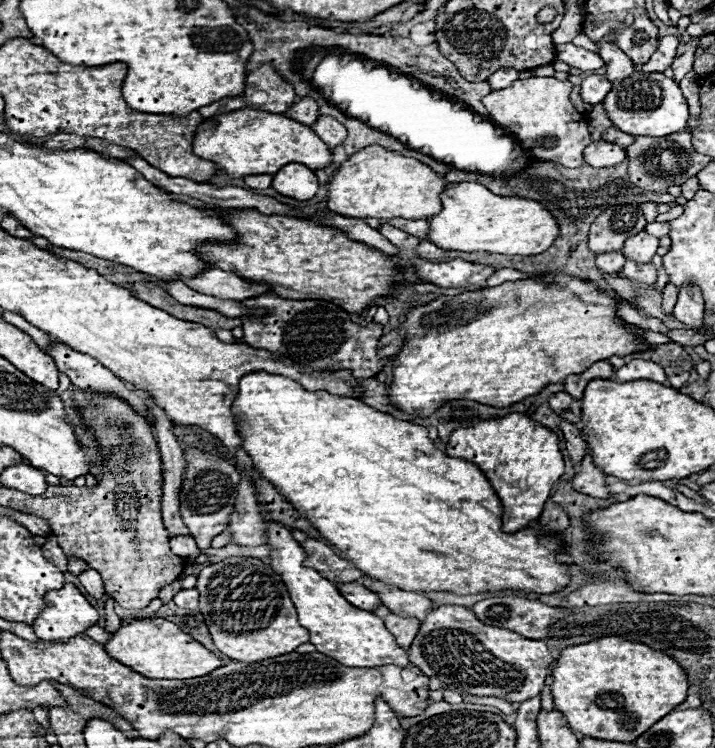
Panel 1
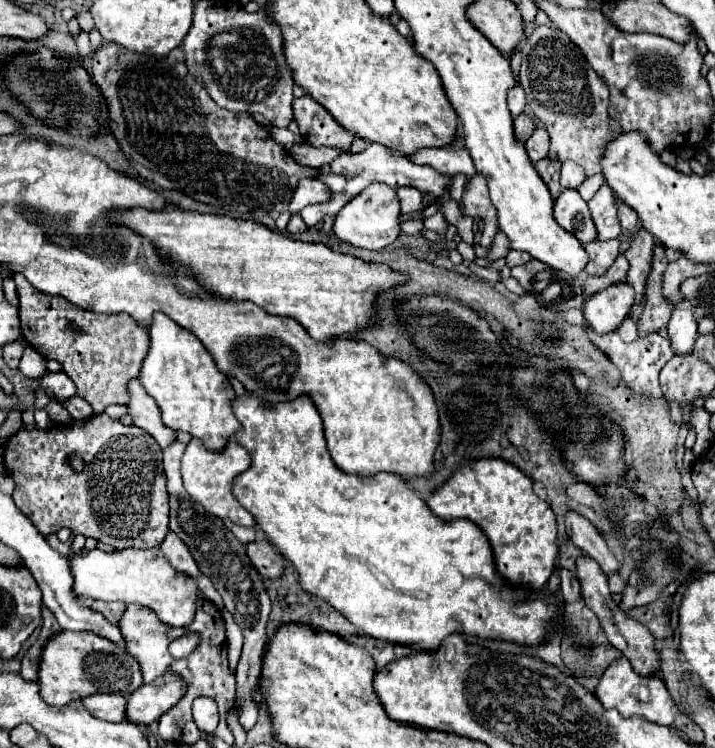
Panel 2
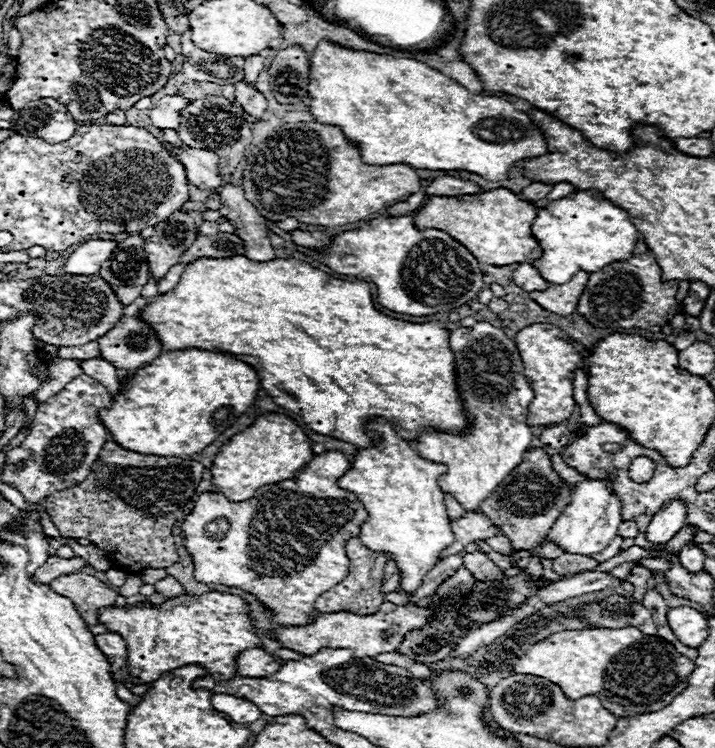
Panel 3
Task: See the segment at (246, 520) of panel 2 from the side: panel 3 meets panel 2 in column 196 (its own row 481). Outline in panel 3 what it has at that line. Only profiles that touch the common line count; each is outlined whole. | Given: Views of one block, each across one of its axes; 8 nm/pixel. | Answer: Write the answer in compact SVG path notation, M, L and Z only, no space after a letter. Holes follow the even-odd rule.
M476 322L472 328L456 328L450 334L450 346L456 356L456 374L458 374L458 390L462 394L462 402L472 426L462 436L448 436L444 432L422 432L412 448L426 460L446 464L448 472L440 478L442 492L452 494L466 512L480 512L480 504L490 498L490 494L500 486L500 482L522 462L524 452L530 448L532 432L526 424L528 404L534 398L532 388L528 386L522 374L522 358L514 340L506 336L502 328L492 326L490 322Z

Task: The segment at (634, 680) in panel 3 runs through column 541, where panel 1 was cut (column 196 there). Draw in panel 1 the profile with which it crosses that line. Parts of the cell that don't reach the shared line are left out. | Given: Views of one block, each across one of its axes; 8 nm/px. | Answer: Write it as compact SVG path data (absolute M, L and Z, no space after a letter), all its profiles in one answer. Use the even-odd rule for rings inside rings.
M144 618L144 620L130 620L122 622L120 628L108 638L104 644L106 652L130 666L132 670L144 674L146 678L168 678L168 680L186 680L206 676L218 666L224 666L224 660L206 650L200 642L192 640L190 634L182 632L176 624L164 618Z

